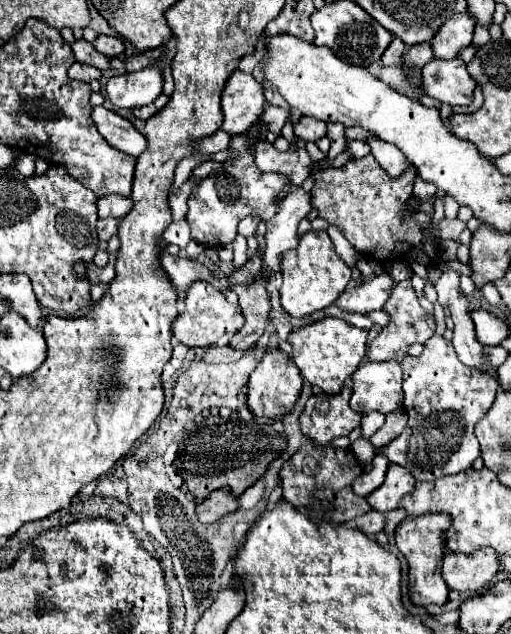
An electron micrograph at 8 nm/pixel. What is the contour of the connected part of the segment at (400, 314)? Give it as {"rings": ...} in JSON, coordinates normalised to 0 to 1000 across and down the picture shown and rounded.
{"rings":[[[789,442],[773,451],[765,470],[757,473],[757,479],[750,483],[750,489],[761,495],[761,511],[742,524],[742,530],[722,539],[722,552],[718,552],[718,565],[734,568],[734,571],[753,571],[753,568],[777,568],[785,571],[796,558],[796,549],[812,539],[828,543],[836,539],[836,533],[843,533],[843,527],[851,527],[851,505],[840,492],[832,492],[816,473],[816,464],[804,451],[804,442]]]}

